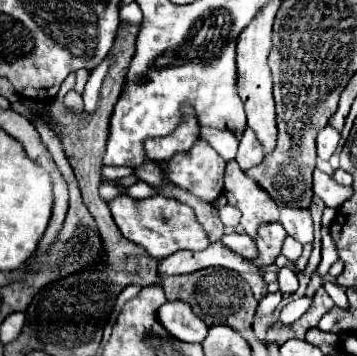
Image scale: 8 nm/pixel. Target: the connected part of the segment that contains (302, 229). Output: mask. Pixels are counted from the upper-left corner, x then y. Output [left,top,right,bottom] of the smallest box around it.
[280,206,314,244]

